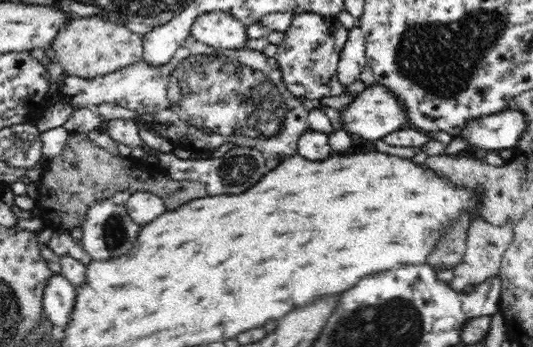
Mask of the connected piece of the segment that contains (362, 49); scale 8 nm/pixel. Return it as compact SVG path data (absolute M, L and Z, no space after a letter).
M358 25L349 29L347 40L339 55L337 76L343 85L349 86L360 79L367 64L365 33Z

